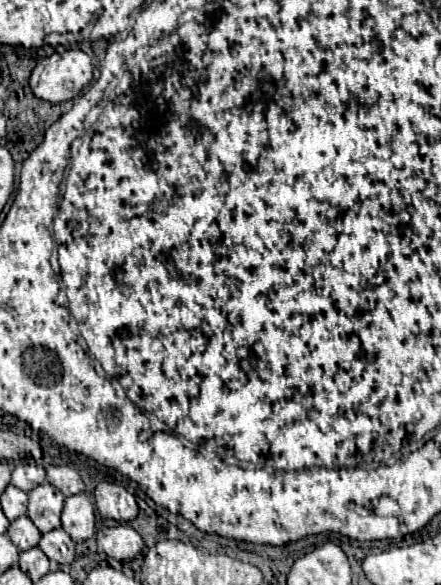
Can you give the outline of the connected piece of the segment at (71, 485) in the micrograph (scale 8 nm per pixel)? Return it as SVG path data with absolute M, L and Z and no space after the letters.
M50 465L46 469L46 477L48 477L48 483L52 483L56 489L60 489L66 497L84 491L84 481L82 481L80 473L72 467Z

